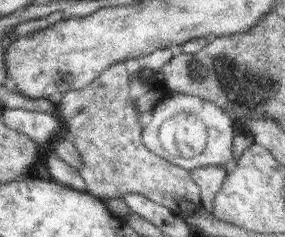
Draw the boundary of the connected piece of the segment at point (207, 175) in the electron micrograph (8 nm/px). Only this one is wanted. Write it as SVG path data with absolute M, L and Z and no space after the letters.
M205 166L189 171L191 180L200 188L201 206L207 211L213 209L213 201L217 191L221 189L227 176L226 166Z

